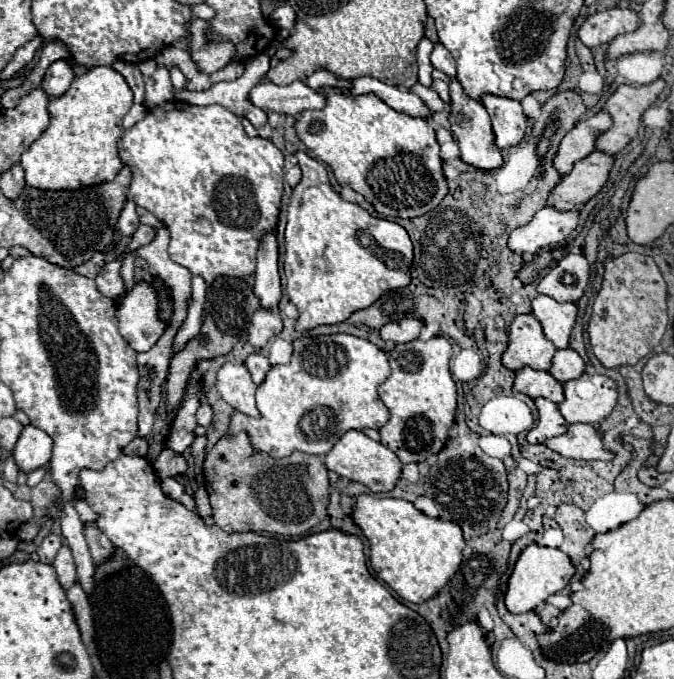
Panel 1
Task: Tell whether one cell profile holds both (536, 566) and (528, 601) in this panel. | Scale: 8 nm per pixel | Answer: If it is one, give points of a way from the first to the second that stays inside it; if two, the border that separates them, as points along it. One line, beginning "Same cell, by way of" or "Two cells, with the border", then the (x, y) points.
Same cell, by way of (536, 584)

